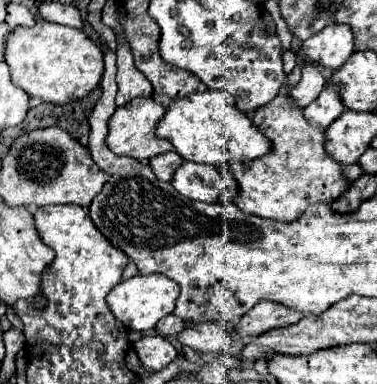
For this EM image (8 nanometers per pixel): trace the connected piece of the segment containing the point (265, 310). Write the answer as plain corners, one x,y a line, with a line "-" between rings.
263,300
257,306
253,306
253,310
249,310
235,324
235,332
239,334
239,338
247,338
247,336
261,334
261,332
267,332
267,330
273,330
273,328
297,324
301,320
301,316
303,316
301,312
293,312
287,306

